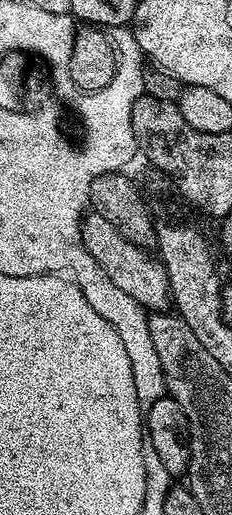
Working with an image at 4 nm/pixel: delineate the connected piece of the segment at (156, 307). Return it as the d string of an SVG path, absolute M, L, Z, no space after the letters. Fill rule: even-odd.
M94 210L88 211L83 217L83 245L89 254L113 278L113 286L121 286L125 294L129 294L143 308L151 312L162 312L168 307L167 291L167 272L163 268L163 261L156 258L148 249L138 248L129 238L125 238L117 230L117 226L112 226L101 218ZM152 256L152 257L151 257Z

